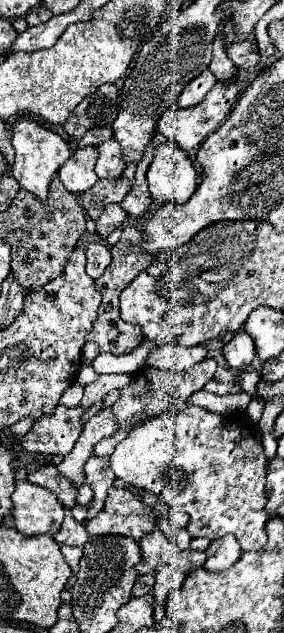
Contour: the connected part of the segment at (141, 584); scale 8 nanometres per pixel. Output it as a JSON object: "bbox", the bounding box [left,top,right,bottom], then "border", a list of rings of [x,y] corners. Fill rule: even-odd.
{"bbox":[132,574,154,596],"border":[[[146,574],[146,576],[138,576],[134,588],[132,588],[132,596],[142,596],[146,592],[150,592],[154,586],[154,576],[152,574]]]}

